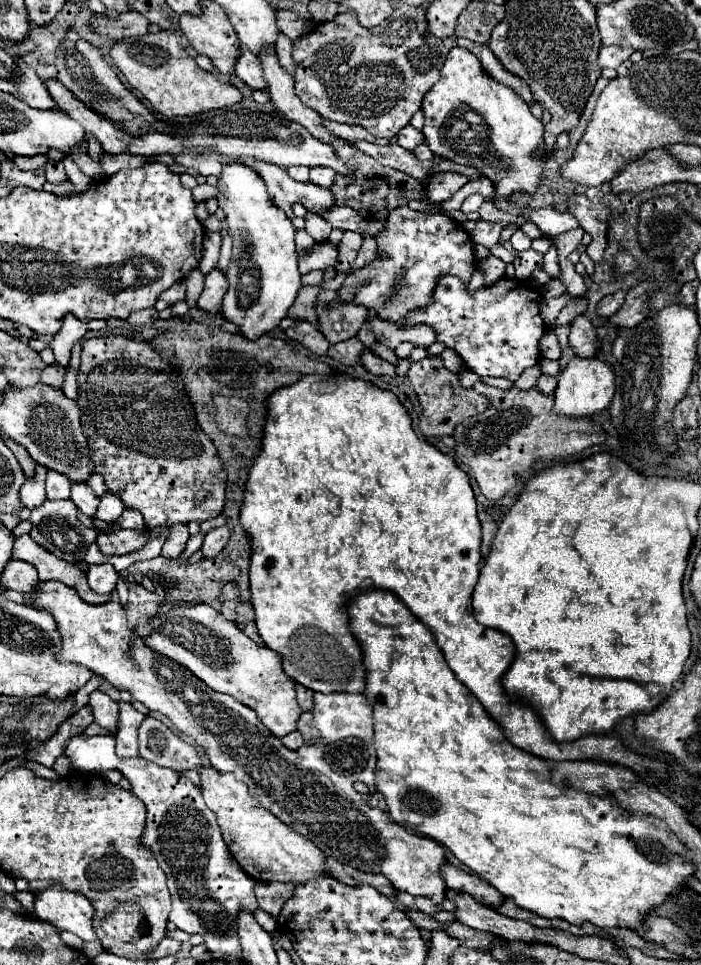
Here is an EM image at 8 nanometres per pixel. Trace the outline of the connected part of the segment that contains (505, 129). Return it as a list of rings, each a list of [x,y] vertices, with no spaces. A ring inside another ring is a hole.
[[[454,47],[448,53],[440,69],[440,81],[426,93],[422,111],[426,115],[424,135],[436,157],[476,167],[478,175],[488,177],[502,197],[516,193],[534,195],[538,191],[544,161],[550,157],[542,137],[544,123],[530,113],[520,95],[488,77],[482,63],[470,51]],[[536,155],[540,159],[534,159]]]

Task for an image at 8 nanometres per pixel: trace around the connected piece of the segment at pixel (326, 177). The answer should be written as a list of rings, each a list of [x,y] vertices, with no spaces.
[[[312,167],[310,169],[310,181],[322,189],[330,189],[334,183],[336,171],[328,169],[328,167]]]

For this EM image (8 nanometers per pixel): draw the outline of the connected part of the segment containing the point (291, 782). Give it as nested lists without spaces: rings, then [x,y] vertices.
[[[58,581],[40,583],[38,597],[30,599],[26,595],[26,601],[54,615],[62,635],[58,661],[84,665],[116,689],[132,691],[134,699],[144,703],[150,711],[160,711],[178,731],[204,747],[214,769],[220,769],[220,773],[234,773],[266,811],[296,833],[306,835],[328,857],[364,873],[382,873],[396,891],[428,897],[436,905],[446,899],[448,887],[442,881],[440,867],[448,859],[436,841],[408,833],[402,825],[390,821],[384,811],[370,807],[366,801],[348,801],[336,795],[326,775],[300,769],[298,753],[284,747],[282,741],[258,721],[258,715],[250,707],[238,703],[230,695],[212,691],[176,661],[146,649],[128,627],[120,603],[86,605],[74,589],[66,589],[66,585]]]

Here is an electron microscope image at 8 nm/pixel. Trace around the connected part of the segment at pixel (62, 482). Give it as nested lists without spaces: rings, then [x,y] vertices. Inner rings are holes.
[[[48,471],[46,493],[48,499],[70,499],[70,481],[66,481],[66,477],[56,471]]]

